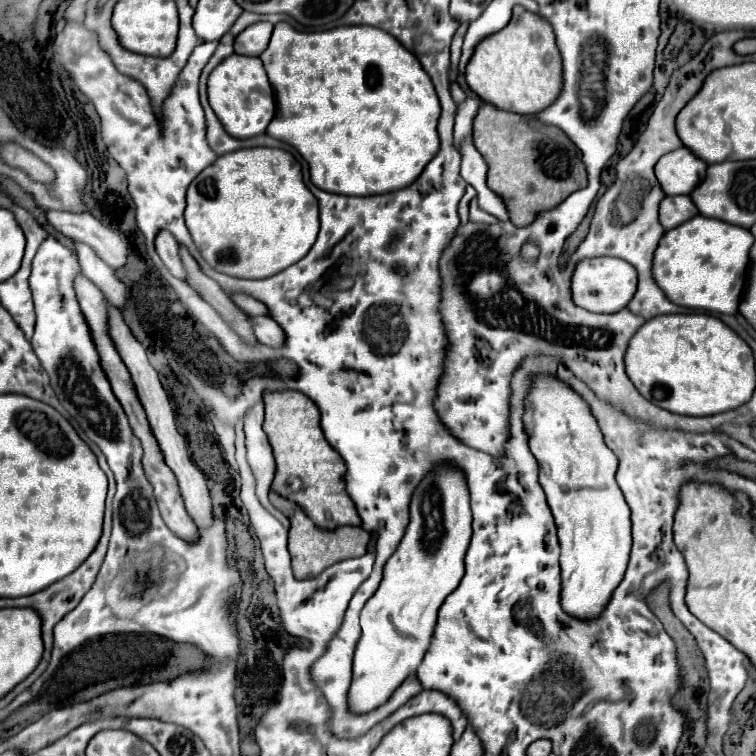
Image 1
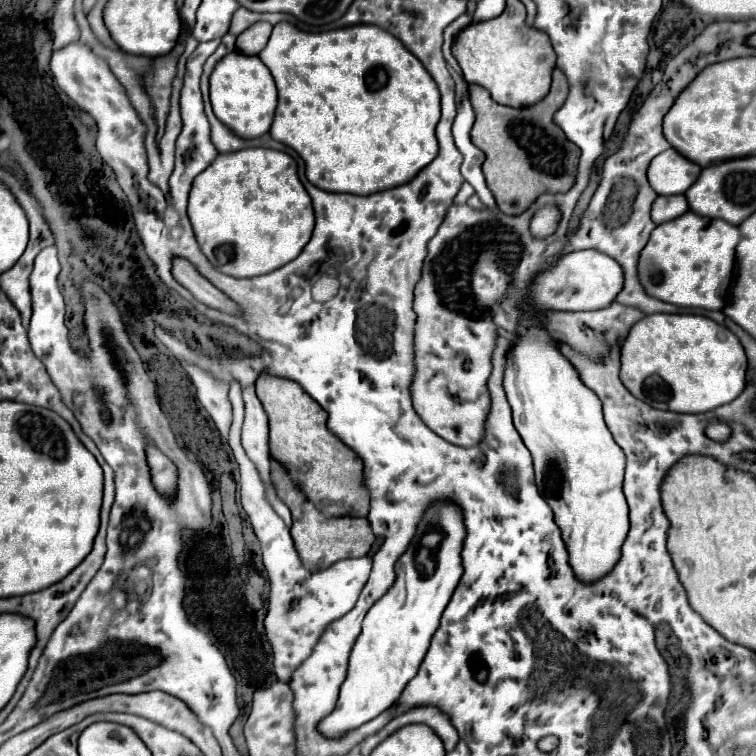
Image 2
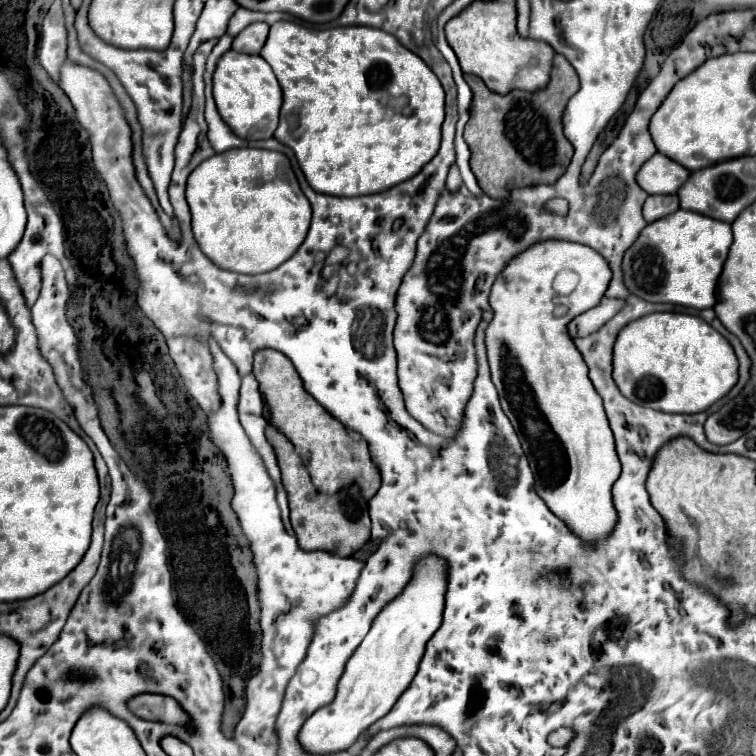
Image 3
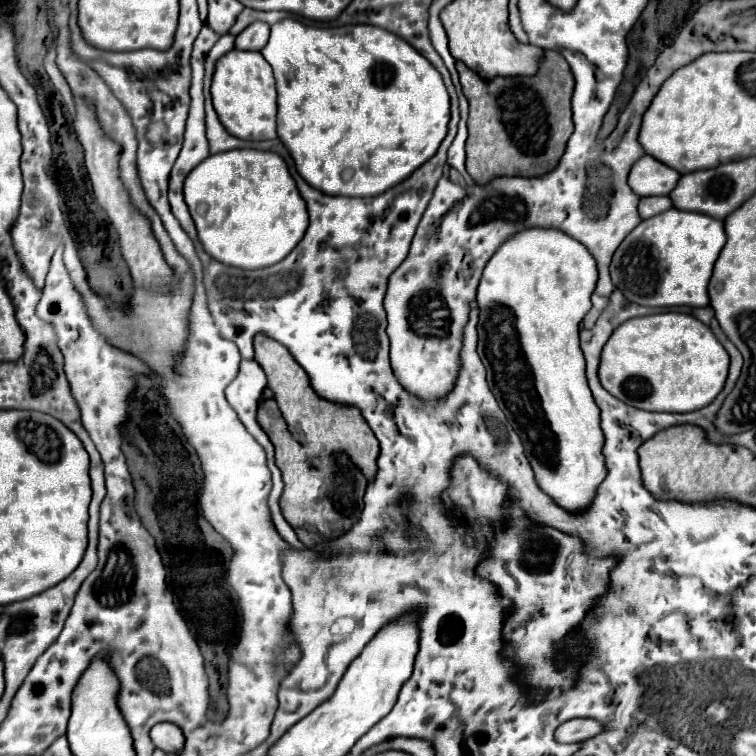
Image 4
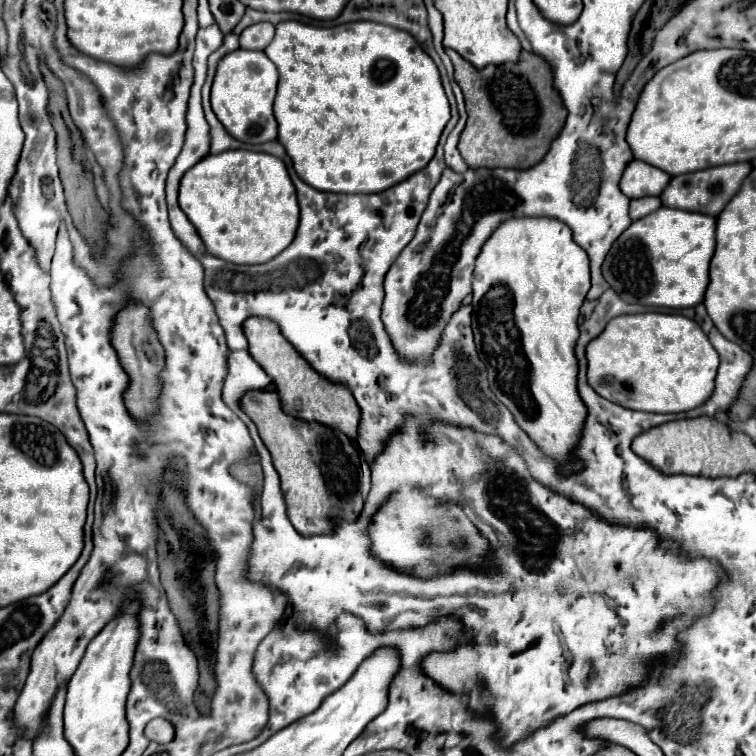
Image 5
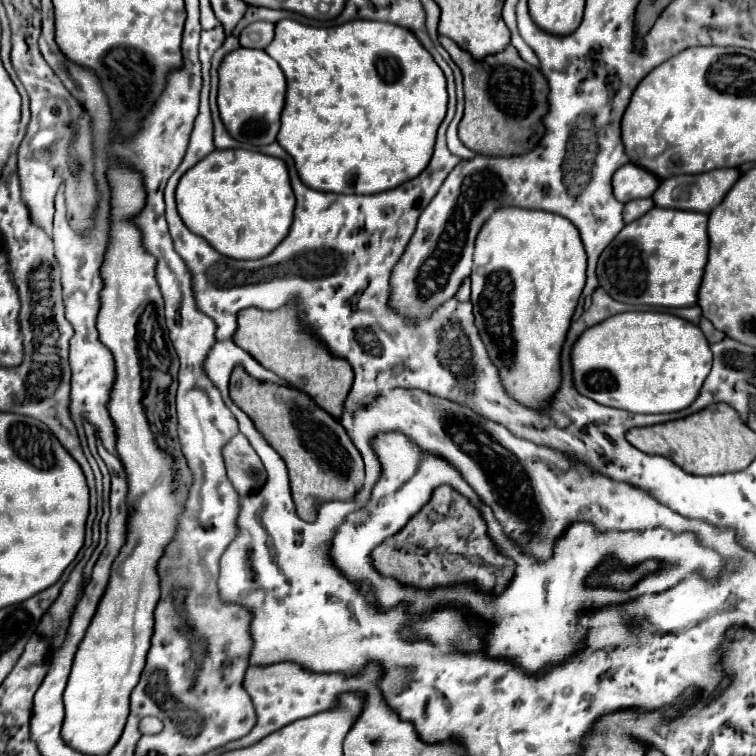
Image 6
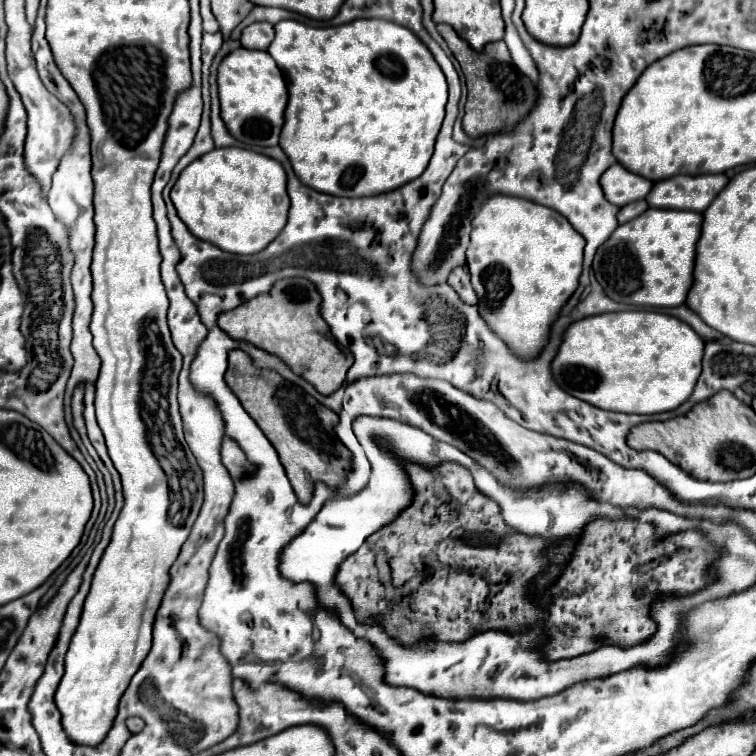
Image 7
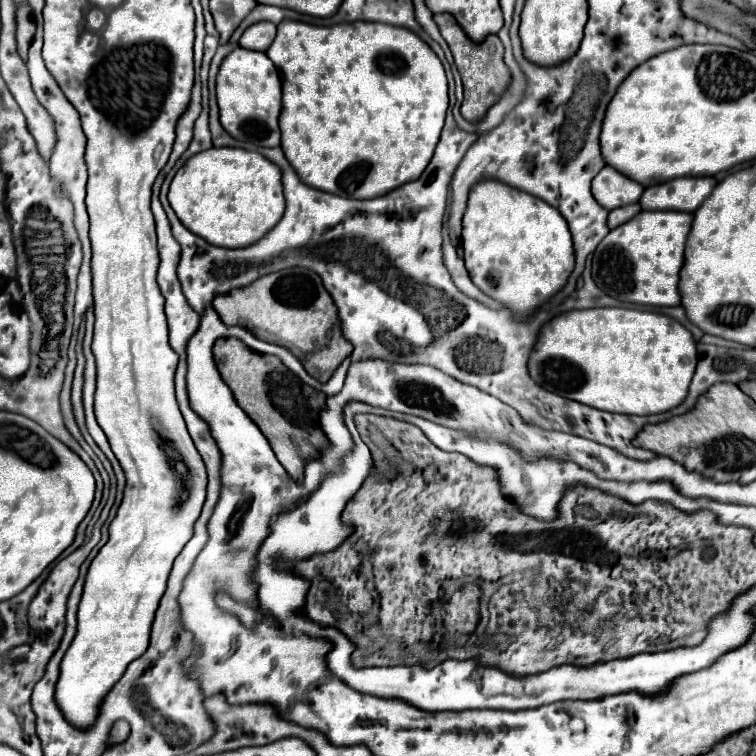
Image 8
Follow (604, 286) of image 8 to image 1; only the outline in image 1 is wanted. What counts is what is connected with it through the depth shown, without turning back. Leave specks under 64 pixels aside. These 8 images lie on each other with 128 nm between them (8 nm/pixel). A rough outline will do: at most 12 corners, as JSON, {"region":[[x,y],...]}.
{"region":[[694,216],[662,236],[654,280],[678,306],[736,314],[750,230]]}

